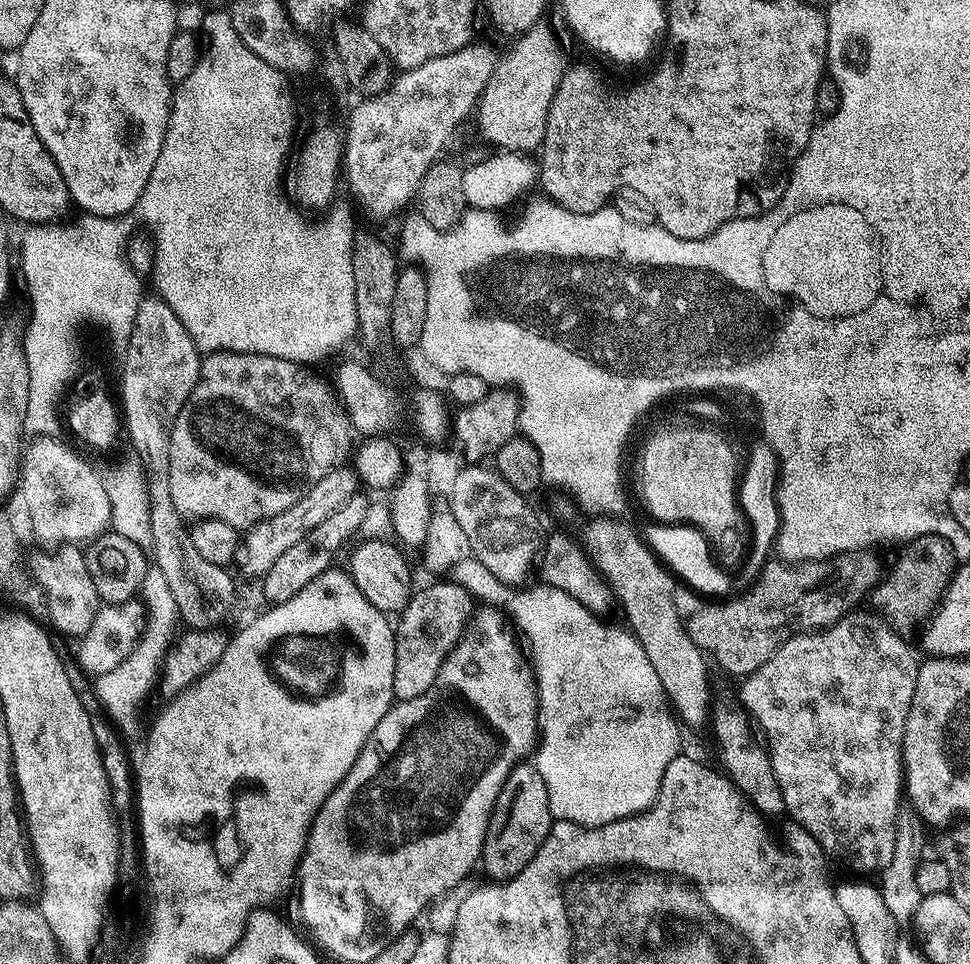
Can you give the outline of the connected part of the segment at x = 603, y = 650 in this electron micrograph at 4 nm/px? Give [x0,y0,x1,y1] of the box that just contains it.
[502,582,682,828]

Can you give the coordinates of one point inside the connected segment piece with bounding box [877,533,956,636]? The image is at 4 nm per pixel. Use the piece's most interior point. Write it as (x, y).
(924, 567)

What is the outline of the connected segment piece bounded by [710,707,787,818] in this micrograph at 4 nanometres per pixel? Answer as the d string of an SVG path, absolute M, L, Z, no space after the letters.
M717 707L711 715L710 728L713 728L714 736L720 744L720 754L724 764L722 766L725 773L760 815L766 818L780 813L783 815L787 808L781 787L778 786L777 776L774 774L773 764L769 760L767 749L758 740L757 742L754 740L753 729L747 715L738 708L737 710L719 708Z

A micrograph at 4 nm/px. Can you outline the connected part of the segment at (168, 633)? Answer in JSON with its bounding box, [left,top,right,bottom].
[94,574,178,730]

